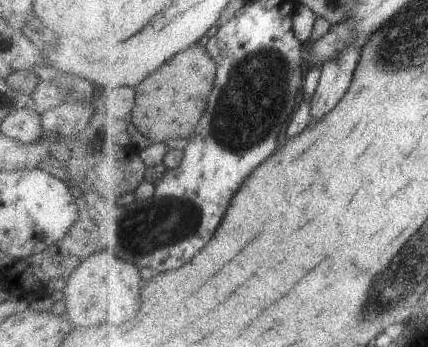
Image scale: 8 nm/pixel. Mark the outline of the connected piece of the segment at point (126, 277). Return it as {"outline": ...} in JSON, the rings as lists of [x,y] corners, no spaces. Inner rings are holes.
{"outline":[[[107,251],[91,253],[80,262],[80,265],[72,272],[67,284],[62,289],[64,293],[62,300],[66,307],[65,313],[72,319],[72,323],[78,325],[78,327],[94,327],[98,323],[124,323],[124,321],[130,321],[138,315],[138,311],[142,307],[142,285],[144,285],[142,269],[136,263],[122,259],[117,251],[113,251],[113,254],[109,254]]]}

